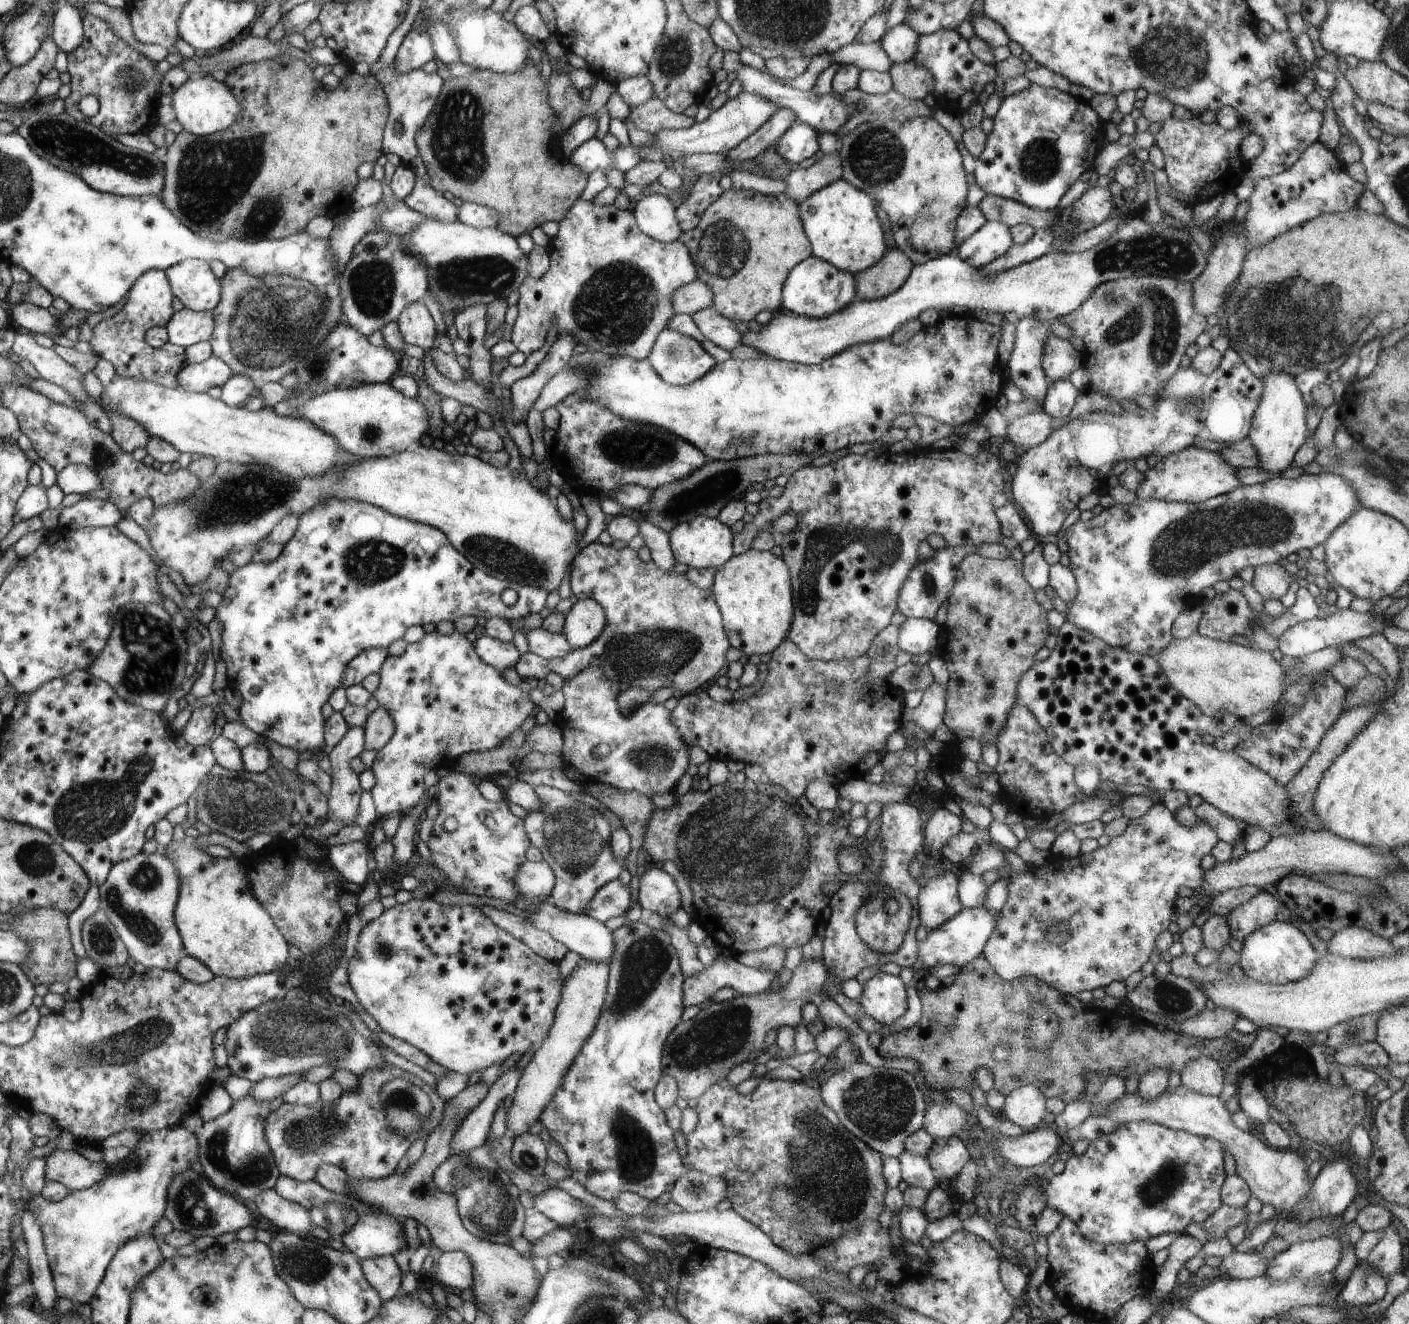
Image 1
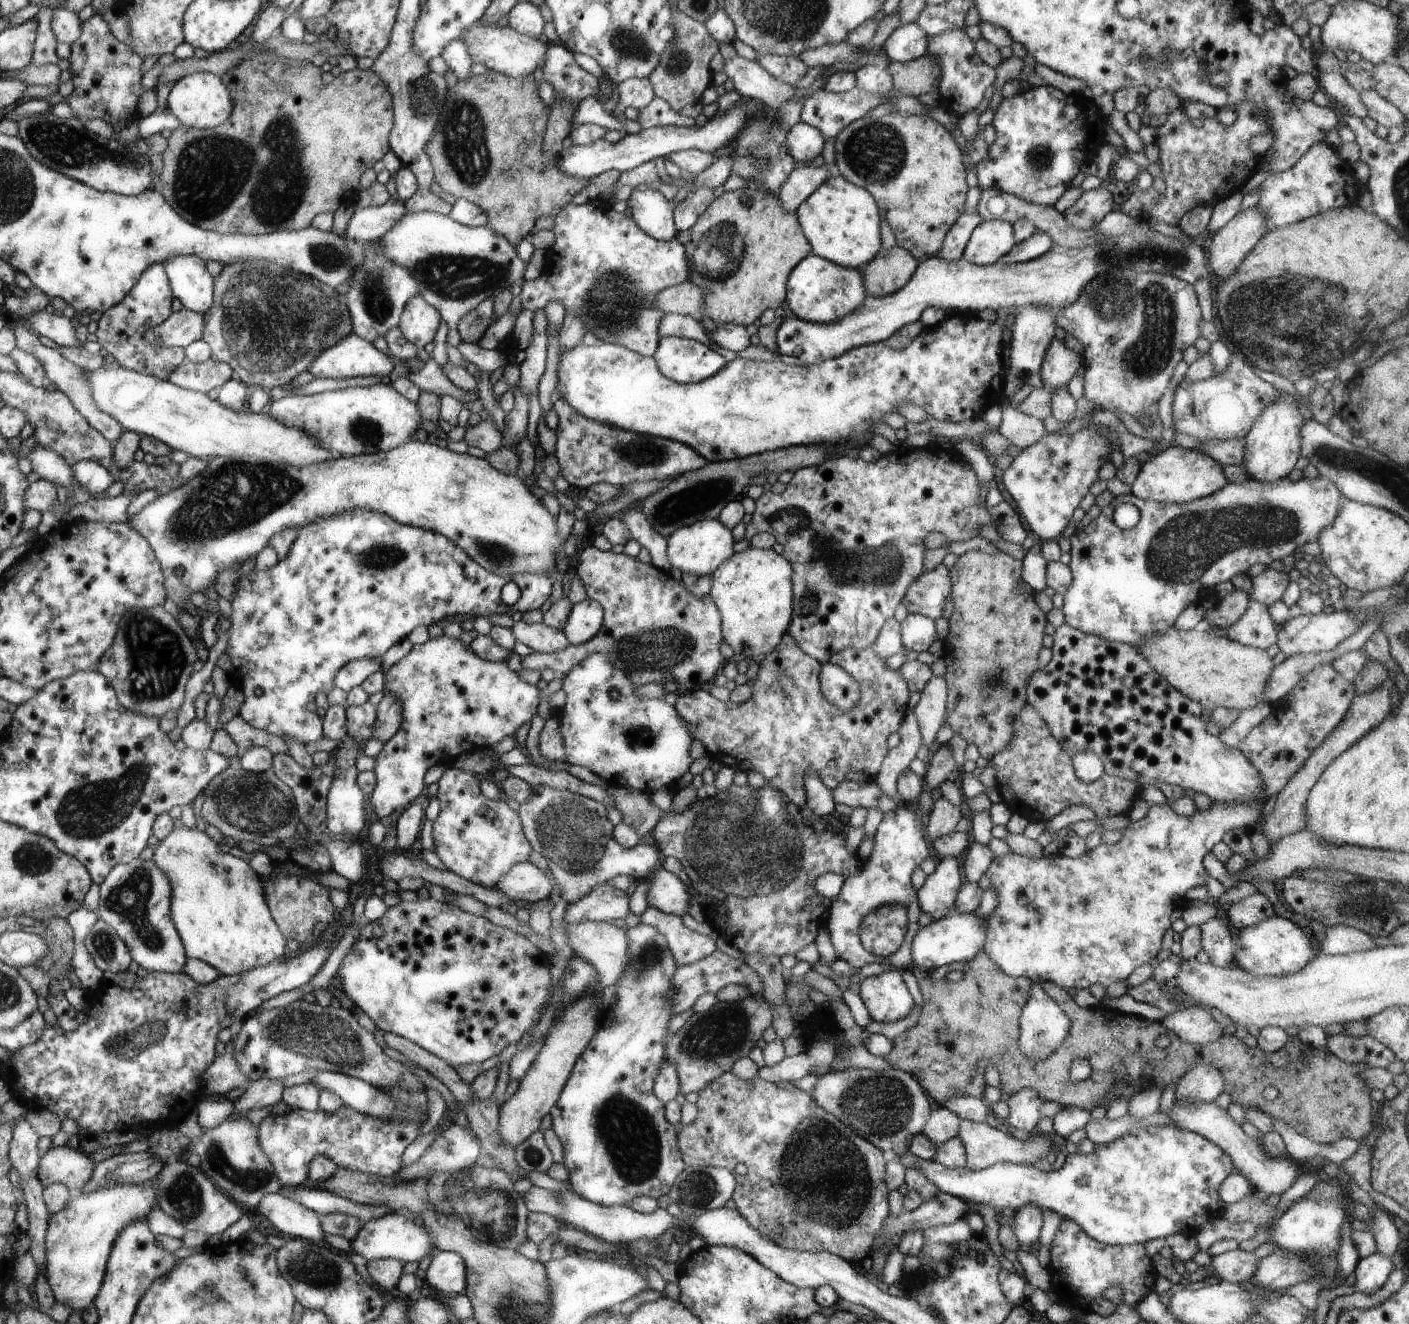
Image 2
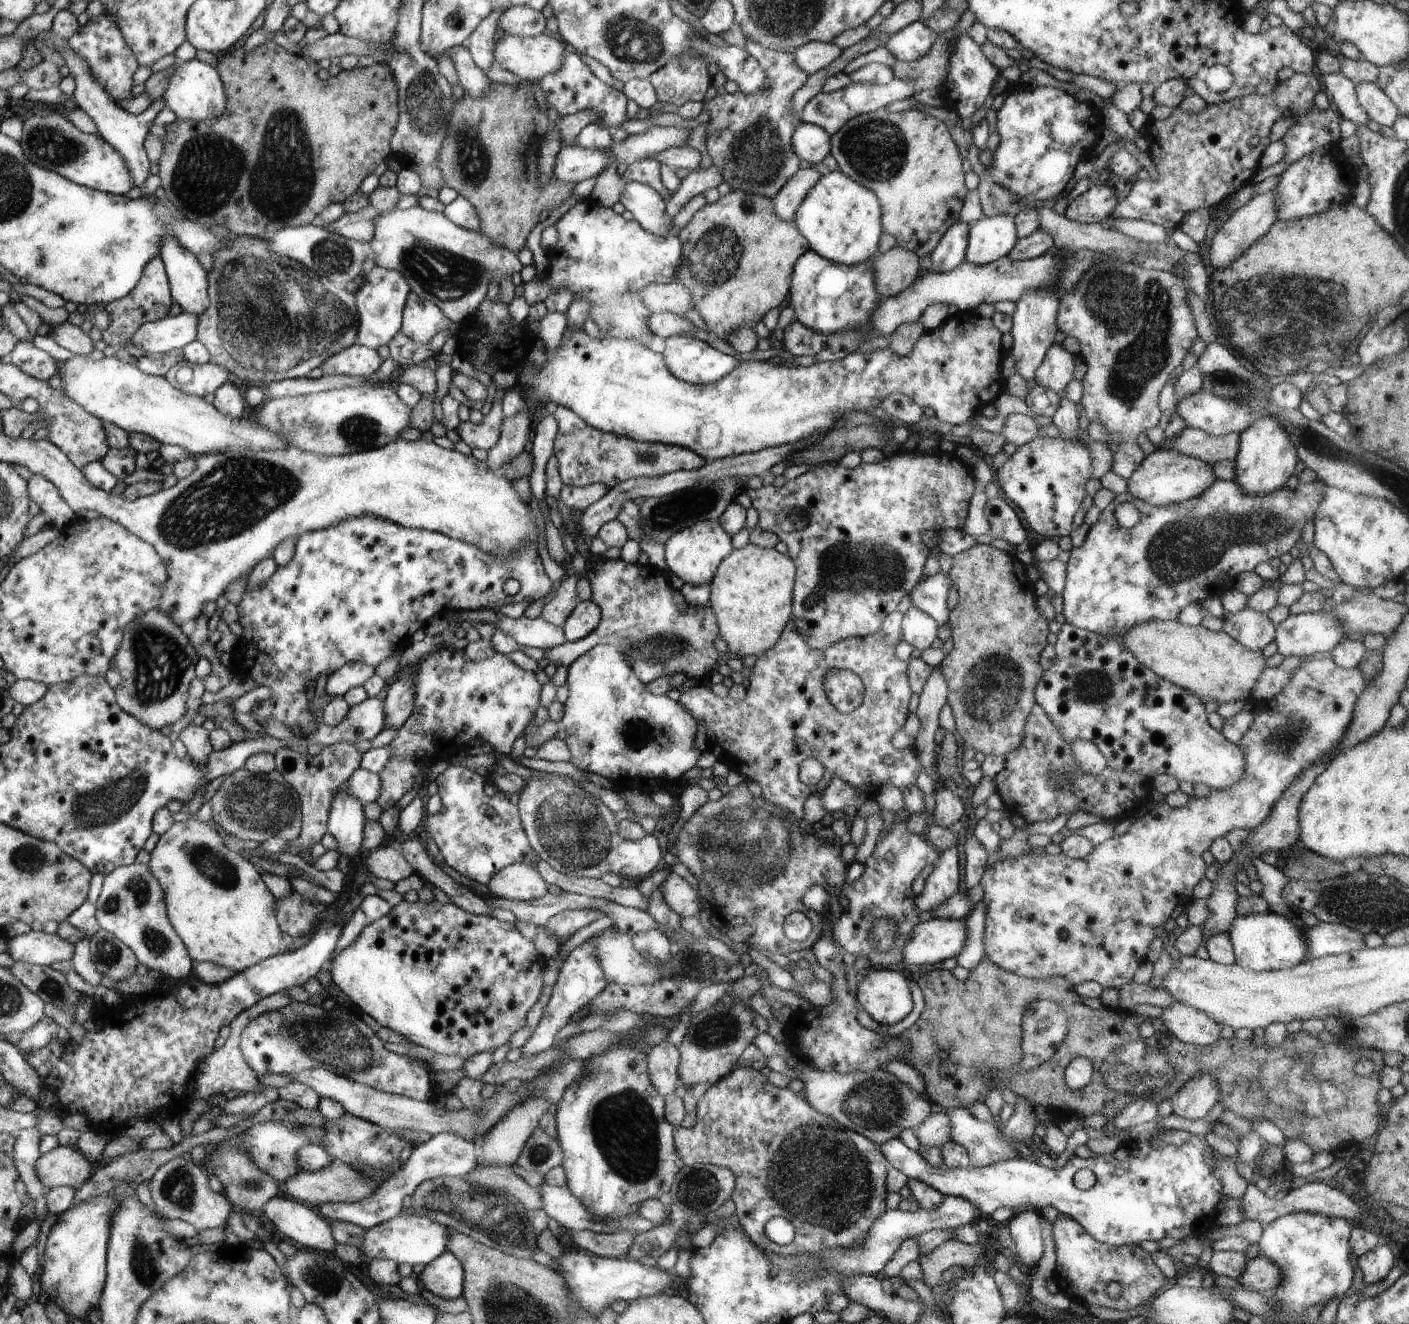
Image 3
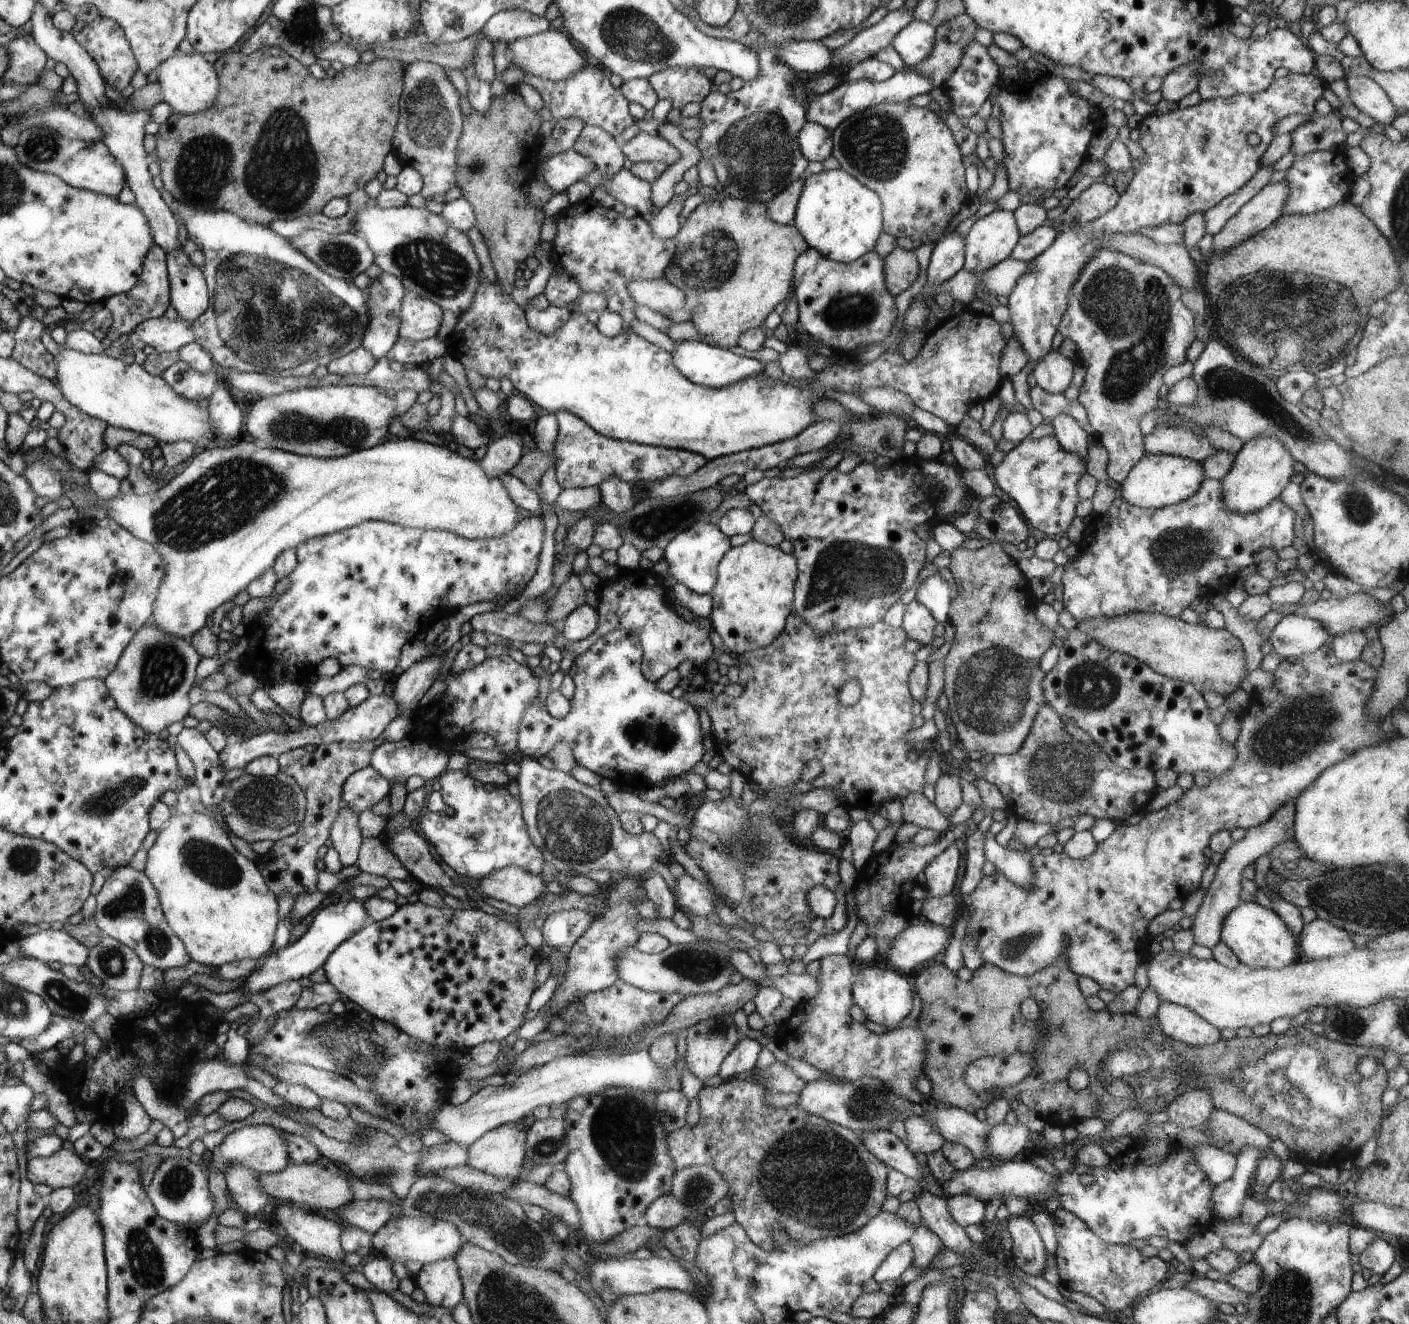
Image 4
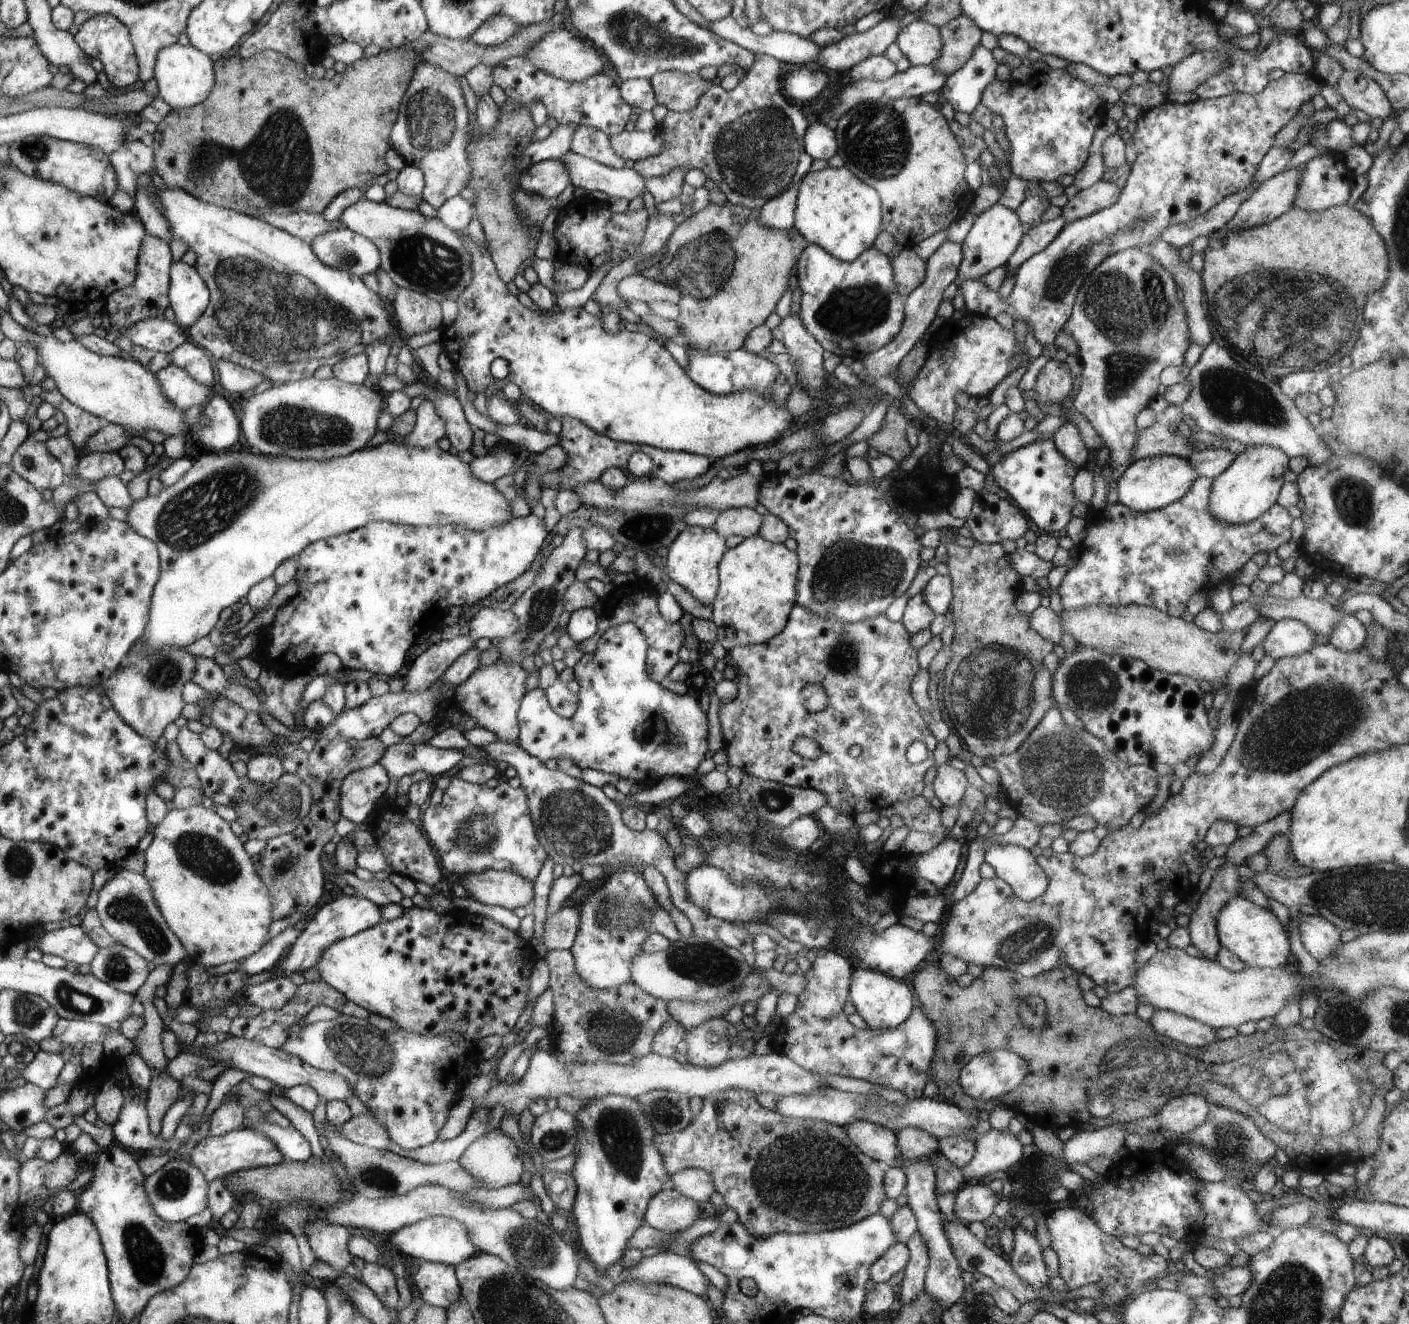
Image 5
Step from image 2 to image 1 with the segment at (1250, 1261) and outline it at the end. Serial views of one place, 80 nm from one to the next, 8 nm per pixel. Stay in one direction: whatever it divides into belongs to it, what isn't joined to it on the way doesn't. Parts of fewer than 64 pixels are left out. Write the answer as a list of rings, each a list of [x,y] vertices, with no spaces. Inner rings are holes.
[[[1235,1250],[1224,1257],[1219,1269],[1222,1276],[1232,1277],[1233,1279],[1251,1279],[1264,1275],[1268,1265],[1268,1259],[1264,1260],[1254,1253],[1241,1253]]]

